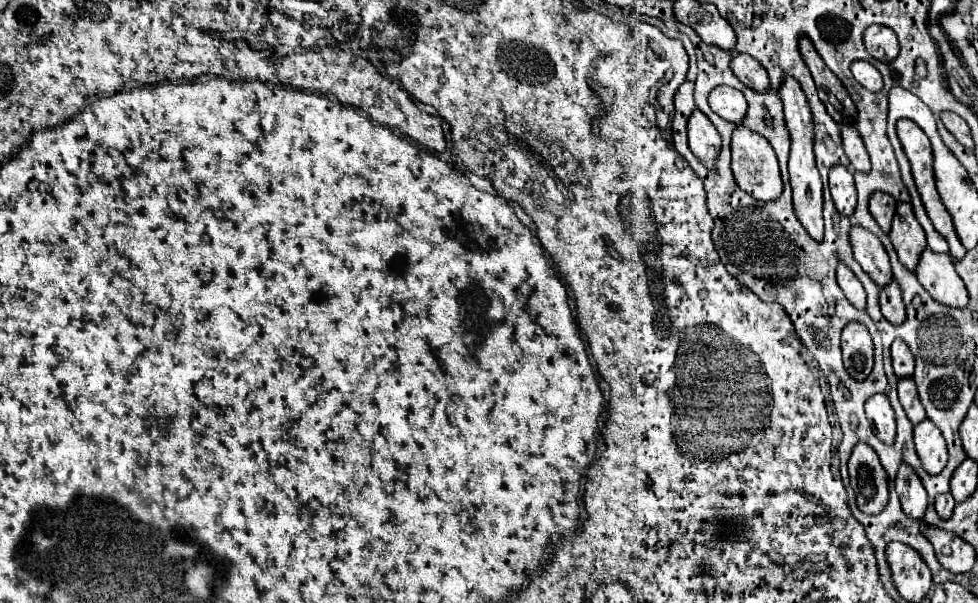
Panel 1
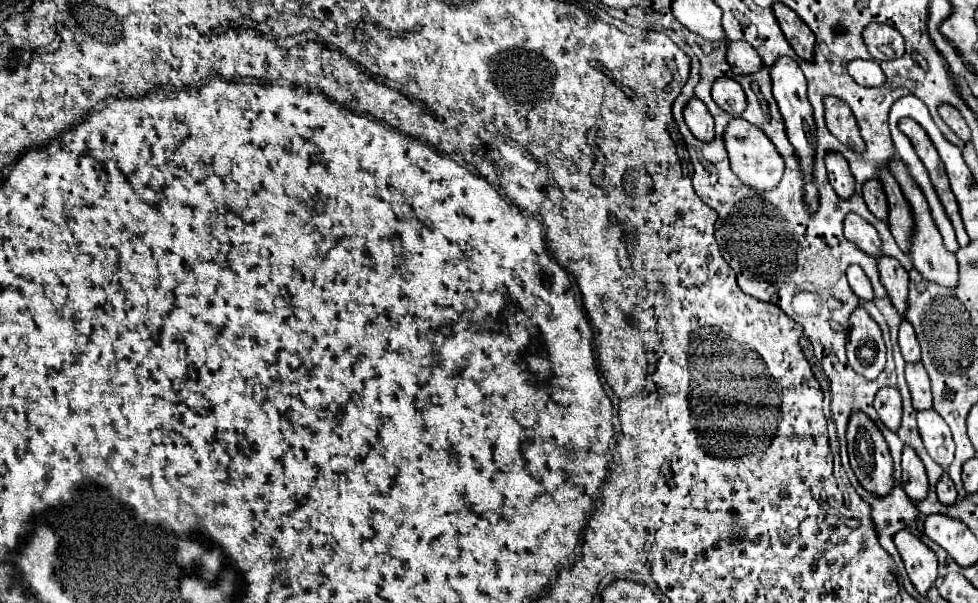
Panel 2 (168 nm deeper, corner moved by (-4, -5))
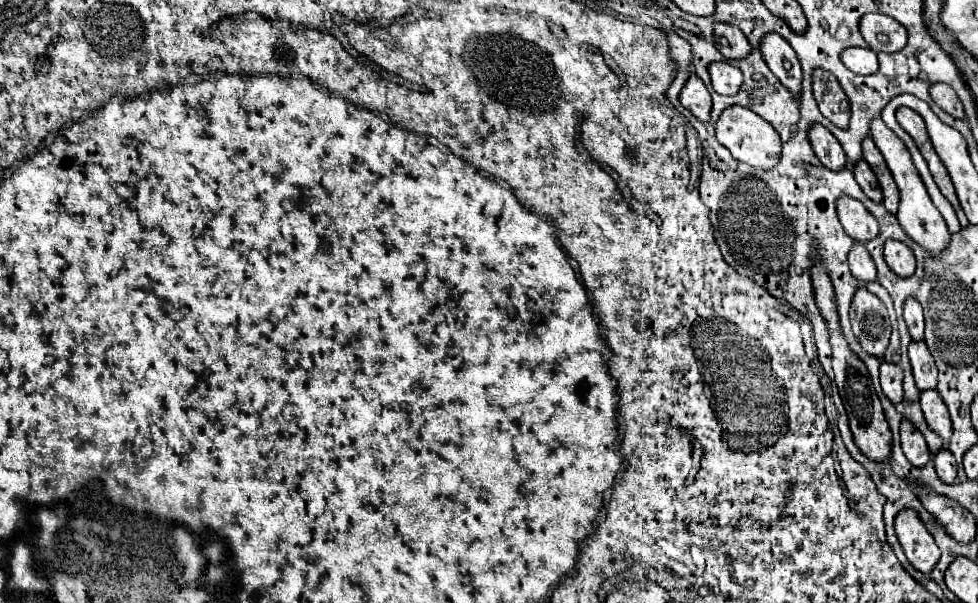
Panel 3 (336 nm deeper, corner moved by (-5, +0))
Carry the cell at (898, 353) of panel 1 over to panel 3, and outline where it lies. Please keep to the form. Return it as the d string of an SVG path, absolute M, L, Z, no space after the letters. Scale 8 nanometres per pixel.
M905 300L903 318L907 324L907 330L911 334L911 340L921 342L923 340L923 310L917 300Z

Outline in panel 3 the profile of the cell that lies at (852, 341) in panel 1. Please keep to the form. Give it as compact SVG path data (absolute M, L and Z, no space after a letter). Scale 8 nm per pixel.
M859 288L851 302L851 328L857 336L861 348L873 356L881 358L887 350L889 336L891 336L891 324L885 306L877 296L867 292L865 288Z

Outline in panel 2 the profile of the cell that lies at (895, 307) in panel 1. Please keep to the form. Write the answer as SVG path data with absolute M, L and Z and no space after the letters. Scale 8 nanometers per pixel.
M882 255L878 259L878 269L880 269L880 281L886 287L894 307L898 309L900 315L906 313L906 301L908 301L908 273L900 265L898 259Z

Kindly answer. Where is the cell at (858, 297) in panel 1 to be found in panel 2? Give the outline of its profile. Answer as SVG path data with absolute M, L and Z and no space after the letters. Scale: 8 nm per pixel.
M850 265L850 267L846 269L846 275L848 275L848 283L850 283L852 291L854 291L862 301L874 297L874 291L872 291L870 279L866 277L866 273L864 273L858 265Z

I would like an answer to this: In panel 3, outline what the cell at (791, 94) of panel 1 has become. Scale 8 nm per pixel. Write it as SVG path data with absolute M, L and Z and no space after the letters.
M767 34L761 40L761 54L767 66L771 68L771 72L781 80L781 84L799 102L803 70L795 56L795 50L779 34Z

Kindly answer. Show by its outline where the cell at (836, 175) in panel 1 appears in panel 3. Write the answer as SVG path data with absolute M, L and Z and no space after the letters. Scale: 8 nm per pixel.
M813 126L809 130L809 140L811 140L811 146L817 154L817 158L821 160L821 164L833 172L839 172L847 166L847 158L845 158L845 152L839 144L839 140L823 126Z

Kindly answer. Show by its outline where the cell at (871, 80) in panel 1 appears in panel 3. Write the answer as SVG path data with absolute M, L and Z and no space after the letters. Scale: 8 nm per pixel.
M847 48L843 54L841 54L841 60L843 64L855 72L855 74L861 74L861 76L867 76L867 74L875 74L879 70L879 62L877 62L877 54L869 48Z

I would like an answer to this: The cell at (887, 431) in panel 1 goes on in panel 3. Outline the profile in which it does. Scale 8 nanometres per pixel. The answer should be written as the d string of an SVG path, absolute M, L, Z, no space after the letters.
M881 364L881 388L883 394L897 406L903 402L903 372L897 364Z

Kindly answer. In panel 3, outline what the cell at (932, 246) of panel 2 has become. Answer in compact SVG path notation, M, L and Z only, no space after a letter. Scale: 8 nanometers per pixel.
M873 120L871 122L871 138L873 142L877 144L877 148L881 150L897 186L899 186L899 192L901 192L901 204L899 204L899 212L897 212L897 220L901 224L901 228L905 230L905 234L915 240L921 248L925 248L927 252L931 252L933 256L935 254L941 254L949 242L951 242L951 234L947 230L947 224L943 220L943 216L939 214L939 210L935 208L935 204L931 202L931 198L927 196L927 188L911 160L911 154L909 150L901 144L901 140L883 124L883 120Z

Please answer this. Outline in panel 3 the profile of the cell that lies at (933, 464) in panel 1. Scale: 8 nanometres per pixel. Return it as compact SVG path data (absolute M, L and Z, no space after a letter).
M937 390L921 392L921 410L923 410L927 426L937 436L941 436L943 442L949 442L949 438L953 434L953 426L951 426L951 420L949 420L947 406L943 404L941 396L937 394Z

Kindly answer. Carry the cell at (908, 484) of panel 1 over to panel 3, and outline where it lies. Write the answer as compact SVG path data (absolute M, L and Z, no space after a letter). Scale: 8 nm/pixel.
M903 420L901 422L901 446L903 446L903 452L907 456L907 460L917 466L917 468L923 468L927 462L929 462L929 448L923 440L923 434L909 422L909 420Z

